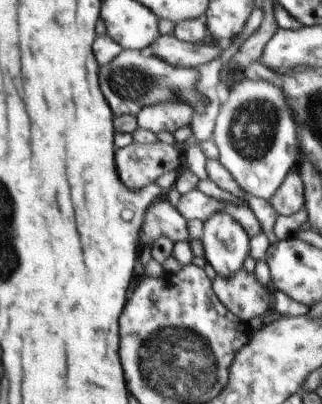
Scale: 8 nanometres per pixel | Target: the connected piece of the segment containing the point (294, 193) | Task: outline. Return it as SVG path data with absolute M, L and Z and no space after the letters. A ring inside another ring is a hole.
M292 171L292 175L283 180L284 187L280 187L280 191L275 191L276 199L267 200L278 216L289 216L304 205L303 183L298 171Z

